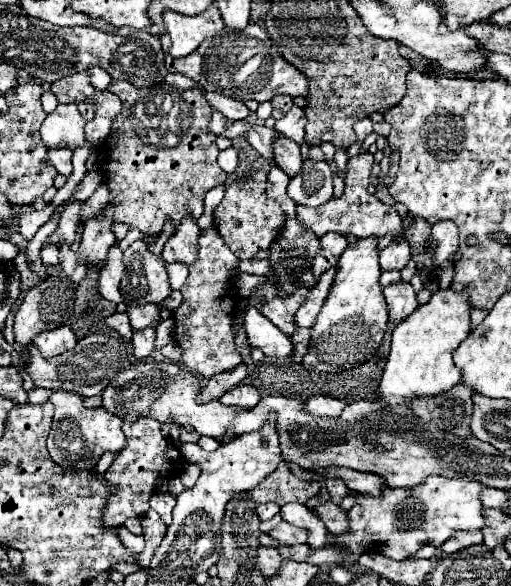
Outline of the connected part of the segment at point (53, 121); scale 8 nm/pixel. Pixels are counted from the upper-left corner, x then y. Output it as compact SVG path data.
M59 104L41 124L41 140L51 148L79 148L85 140L85 120L77 104Z

